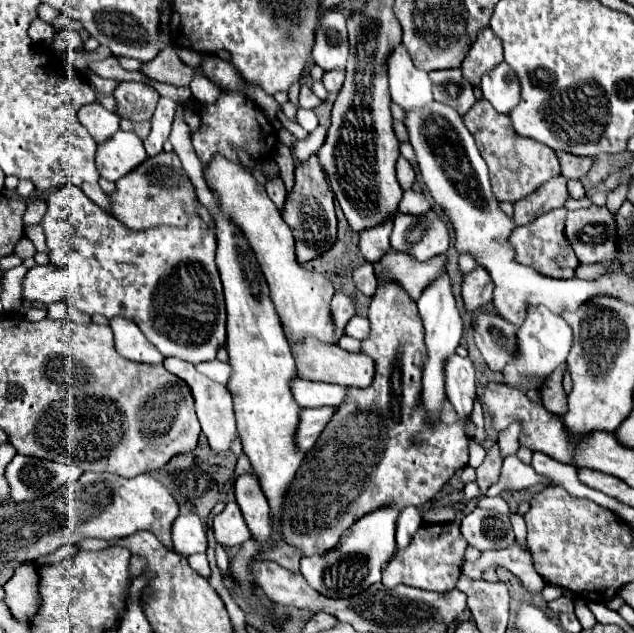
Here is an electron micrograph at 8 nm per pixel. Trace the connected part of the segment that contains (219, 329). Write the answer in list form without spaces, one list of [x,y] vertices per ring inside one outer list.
[[[73,185],[47,193],[45,201],[47,213],[41,227],[47,235],[49,263],[64,267],[59,269],[67,269],[71,277],[71,293],[65,299],[69,307],[89,317],[105,315],[113,319],[119,315],[131,319],[165,357],[179,357],[193,365],[215,359],[217,349],[225,345],[225,301],[215,265],[215,231],[205,221],[191,217],[183,229],[161,225],[147,231],[131,231]]]

